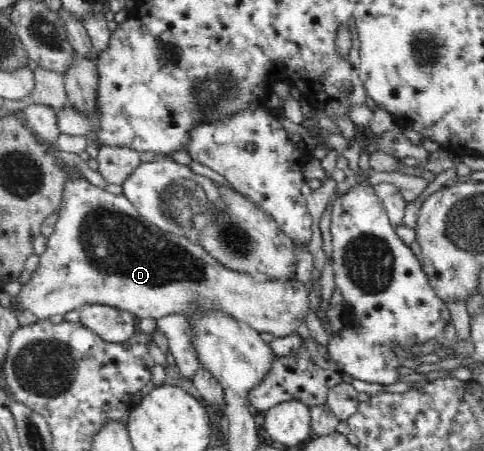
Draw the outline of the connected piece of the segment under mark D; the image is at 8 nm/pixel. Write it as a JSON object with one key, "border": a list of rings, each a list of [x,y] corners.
{"border":[[[46,103],[28,105],[24,109],[30,130],[45,145],[45,152],[59,171],[63,172],[63,191],[59,209],[59,219],[54,233],[48,236],[46,250],[40,254],[38,268],[31,279],[22,285],[22,291],[16,299],[38,319],[48,320],[53,315],[65,315],[68,311],[79,310],[87,304],[107,304],[117,309],[132,313],[134,316],[165,317],[165,315],[181,313],[195,316],[211,316],[223,313],[223,316],[251,326],[258,332],[269,332],[275,337],[283,337],[296,329],[294,320],[307,315],[307,287],[302,281],[267,280],[255,281],[249,272],[231,269],[213,257],[202,245],[193,244],[185,237],[163,232],[146,221],[135,209],[125,195],[115,195],[107,189],[99,188],[89,182],[79,169],[55,157],[59,136],[63,135],[58,124],[55,108]]]}

